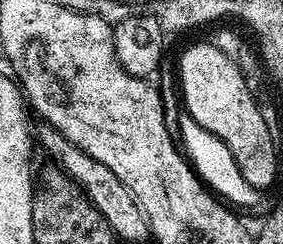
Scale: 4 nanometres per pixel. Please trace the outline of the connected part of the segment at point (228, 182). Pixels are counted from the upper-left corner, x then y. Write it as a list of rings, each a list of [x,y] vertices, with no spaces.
[[[163,58],[158,72],[158,90],[162,97],[162,106],[165,109],[165,115],[168,119],[174,119],[178,116],[178,127],[181,135],[178,135],[181,146],[183,147],[187,160],[190,161],[194,171],[203,181],[207,188],[210,188],[217,196],[226,200],[229,204],[239,207],[252,207],[259,203],[262,197],[261,190],[255,189],[250,183],[246,183],[243,176],[240,175],[240,169],[236,166],[236,161],[232,159],[232,153],[227,145],[212,135],[204,127],[200,127],[190,113],[182,111],[180,100],[180,79],[177,73],[177,64],[170,58]]]

